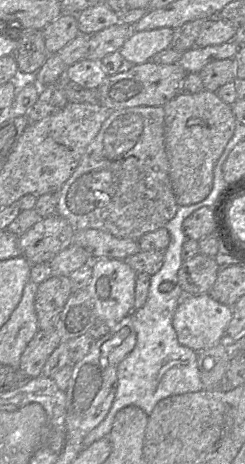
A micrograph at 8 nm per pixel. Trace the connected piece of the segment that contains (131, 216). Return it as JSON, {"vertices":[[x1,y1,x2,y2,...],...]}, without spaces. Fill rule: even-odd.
{"vertices":[[136,106,112,110,58,194,56,213,65,218,75,231,98,229,118,238,139,240,147,233,165,228,175,216,178,204,166,155,164,107]]}

